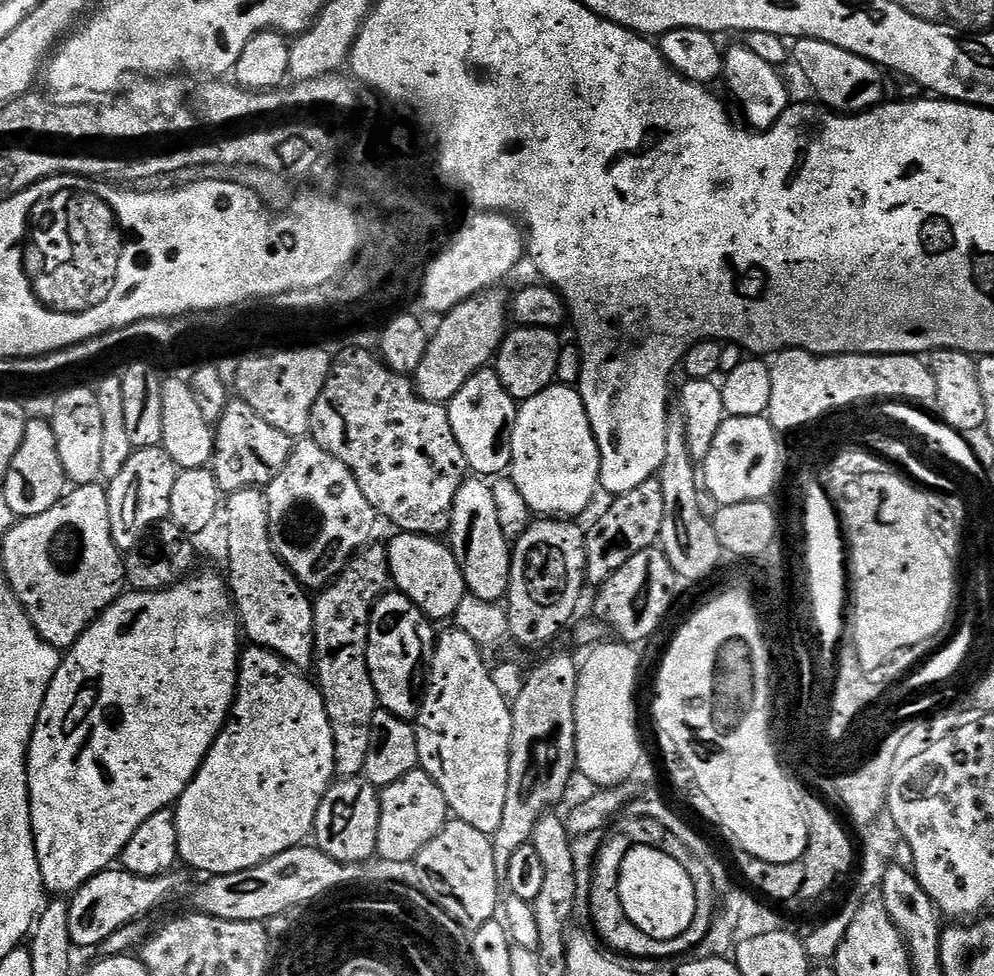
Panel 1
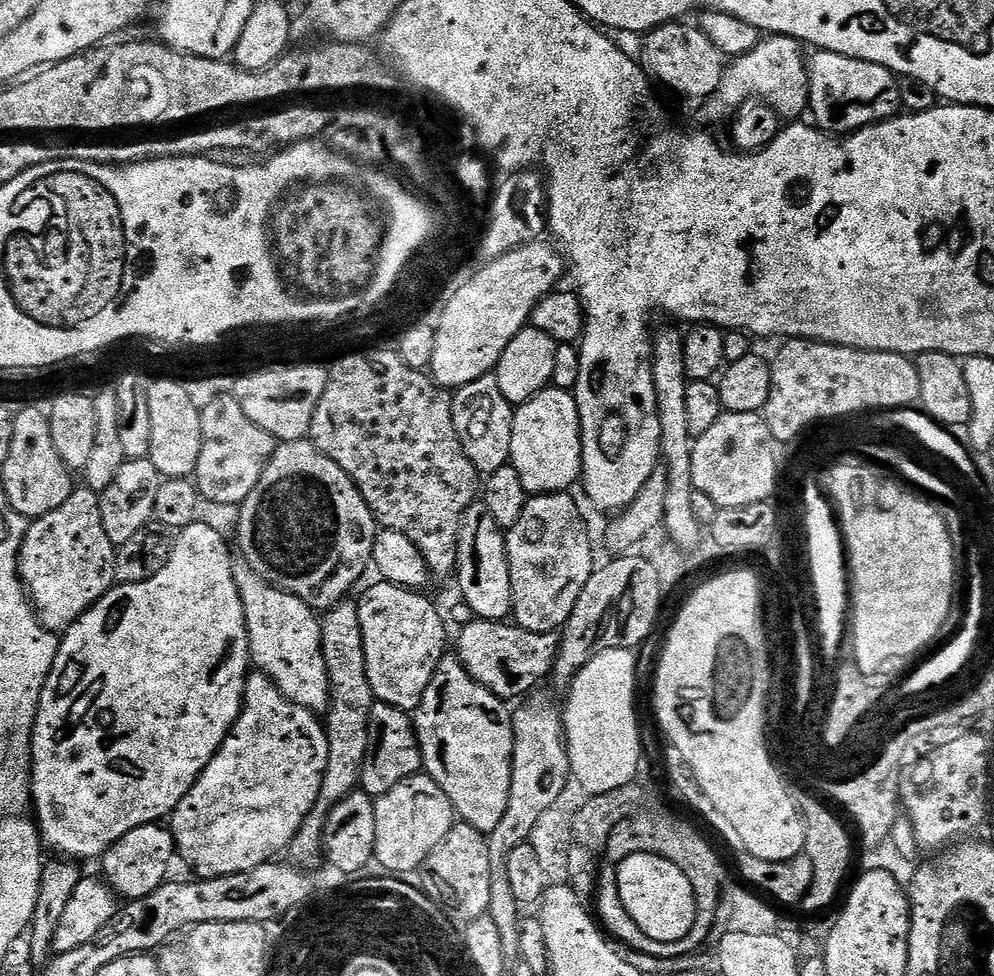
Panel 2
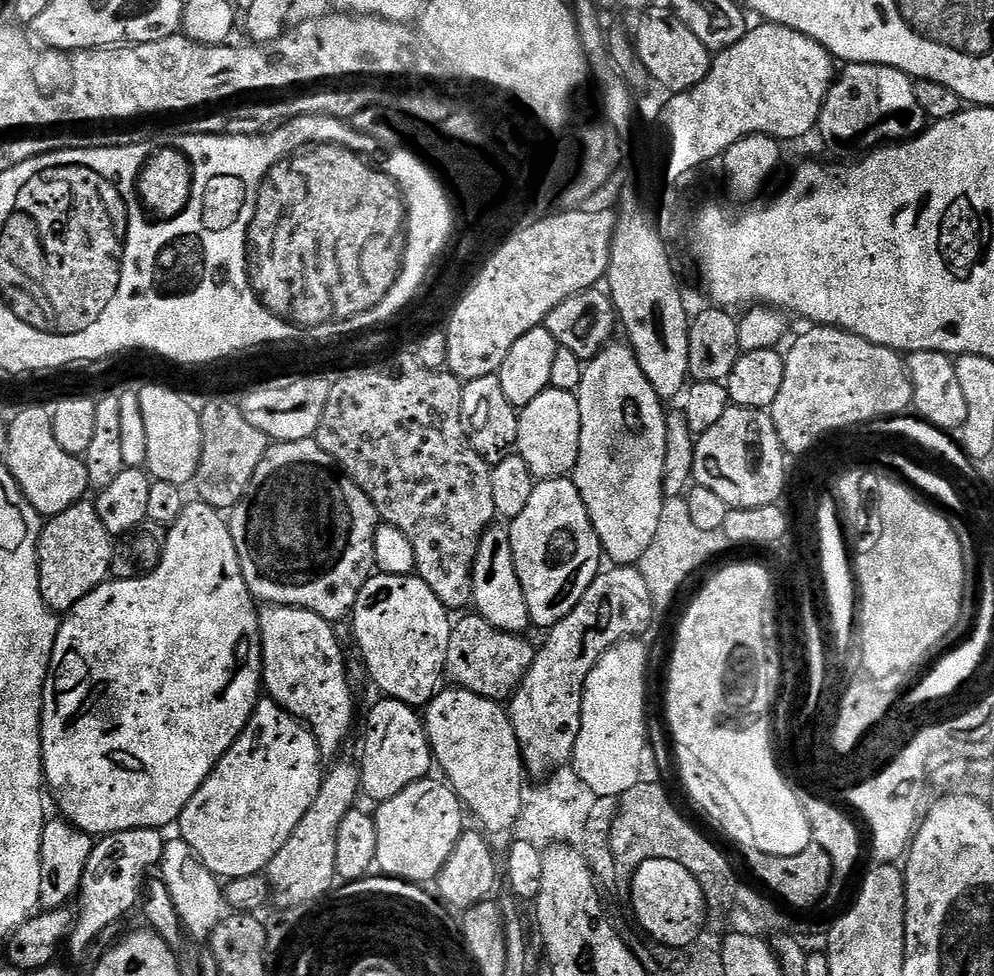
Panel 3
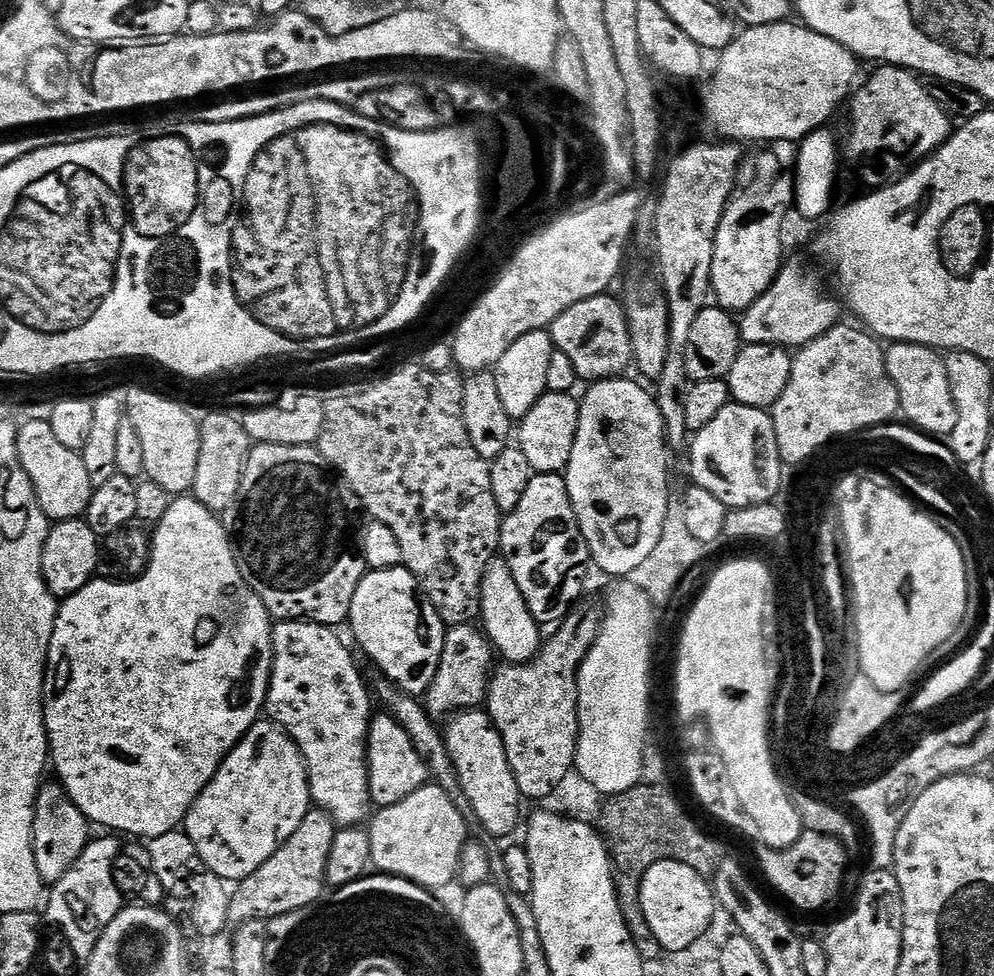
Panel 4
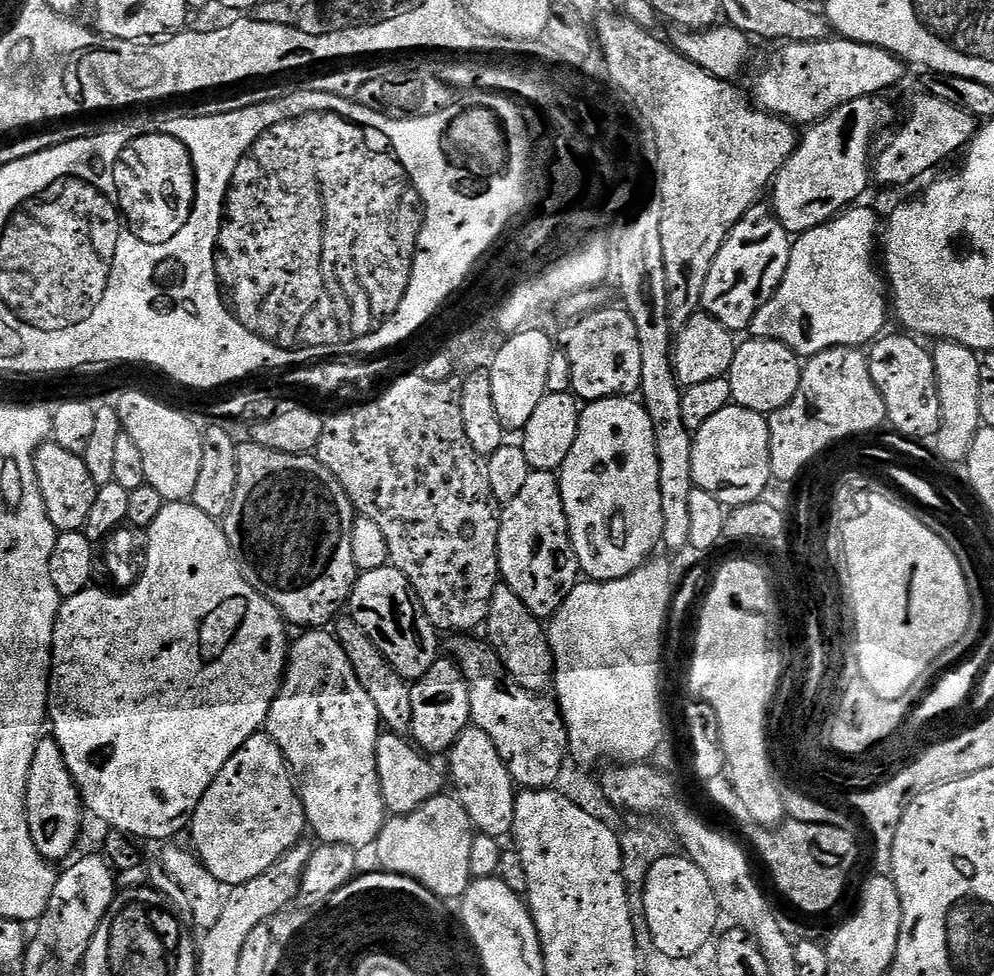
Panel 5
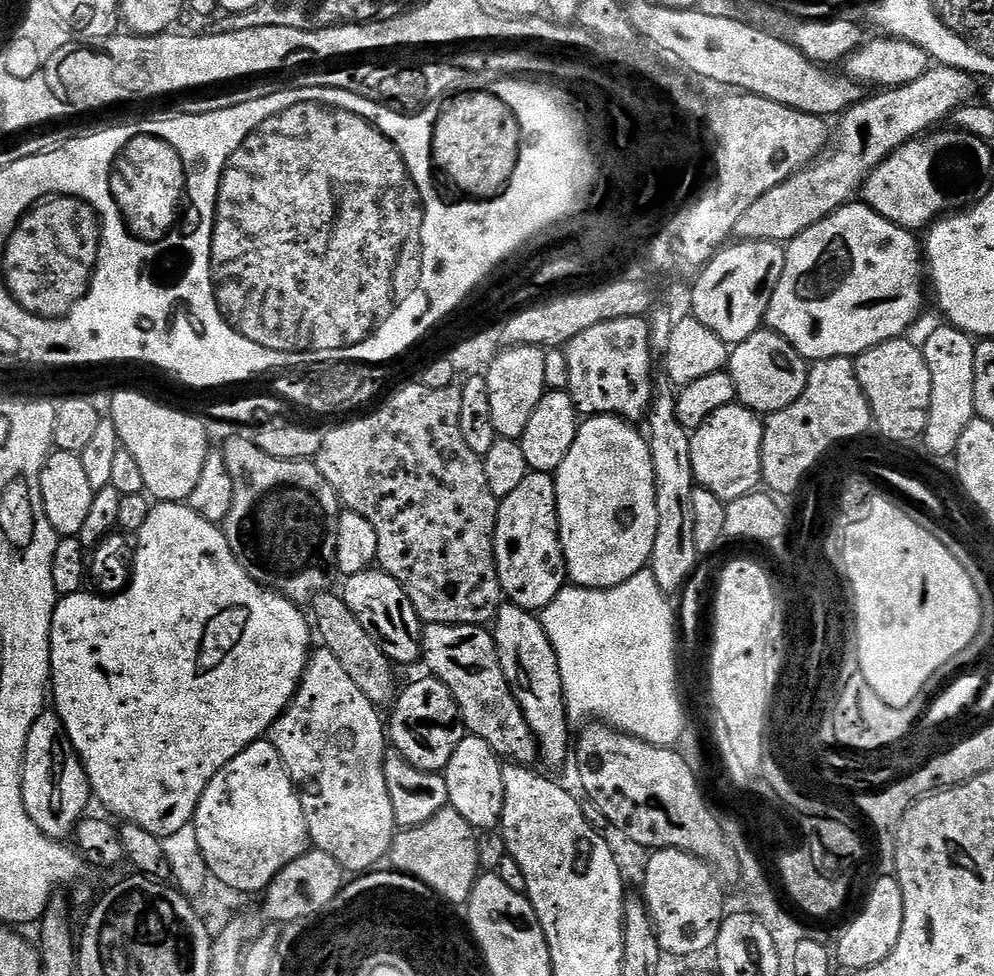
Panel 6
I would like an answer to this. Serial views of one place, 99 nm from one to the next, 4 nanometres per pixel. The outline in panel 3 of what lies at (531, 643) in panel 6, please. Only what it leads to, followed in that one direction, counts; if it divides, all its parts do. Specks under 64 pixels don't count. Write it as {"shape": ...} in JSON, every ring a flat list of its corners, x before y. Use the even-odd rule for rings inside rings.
{"shape":[[499,526,487,528,480,539,480,545,472,563,472,604,475,611,490,626,506,632,524,634,527,633,527,628,530,628,526,598,518,582,508,528,500,527,502,528]]}

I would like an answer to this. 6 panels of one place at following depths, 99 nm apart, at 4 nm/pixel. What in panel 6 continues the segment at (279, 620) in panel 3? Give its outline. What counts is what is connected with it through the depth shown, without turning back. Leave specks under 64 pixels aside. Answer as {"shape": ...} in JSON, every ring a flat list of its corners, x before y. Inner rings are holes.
{"shape":[[320,646,309,655,308,665,288,708,266,733,300,795,311,847,317,852,330,854,330,858,341,864,348,874,364,874,375,869,375,864,391,853,392,840,398,831,390,794,386,790,386,724,383,719,380,721,380,712,381,709,354,686,353,679,334,654]]}

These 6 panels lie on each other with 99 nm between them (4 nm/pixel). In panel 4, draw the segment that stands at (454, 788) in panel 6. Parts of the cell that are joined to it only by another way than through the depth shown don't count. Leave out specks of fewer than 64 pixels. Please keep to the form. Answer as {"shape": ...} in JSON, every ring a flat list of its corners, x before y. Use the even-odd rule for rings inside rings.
{"shape":[[469,710,469,711,459,711,447,721,448,730,443,733,443,739,445,743,448,744,449,756,453,759,453,764,457,768,458,778,461,780,462,788,466,792,467,798,470,800,472,806,474,806,474,812,481,819,483,826,485,826,486,831,490,834,499,837,505,838,515,830,516,827,521,827,522,816,520,820,520,804,522,805,522,797,520,791,518,790,518,782,514,782,514,774,510,770,510,762,506,758,506,746,502,746,502,738,498,734,498,730,494,726,494,722,490,717,488,717,487,711,484,710]]}

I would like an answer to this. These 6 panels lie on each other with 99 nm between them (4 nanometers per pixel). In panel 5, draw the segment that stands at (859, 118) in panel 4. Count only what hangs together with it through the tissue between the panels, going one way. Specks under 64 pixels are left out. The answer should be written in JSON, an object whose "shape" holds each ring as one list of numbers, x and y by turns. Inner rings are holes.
{"shape":[[921,94,912,100,904,125,892,136,892,141,874,156,874,180,888,188,900,188,912,184,931,168,939,166,952,155,963,153,978,131,978,119,961,106,929,94]]}

